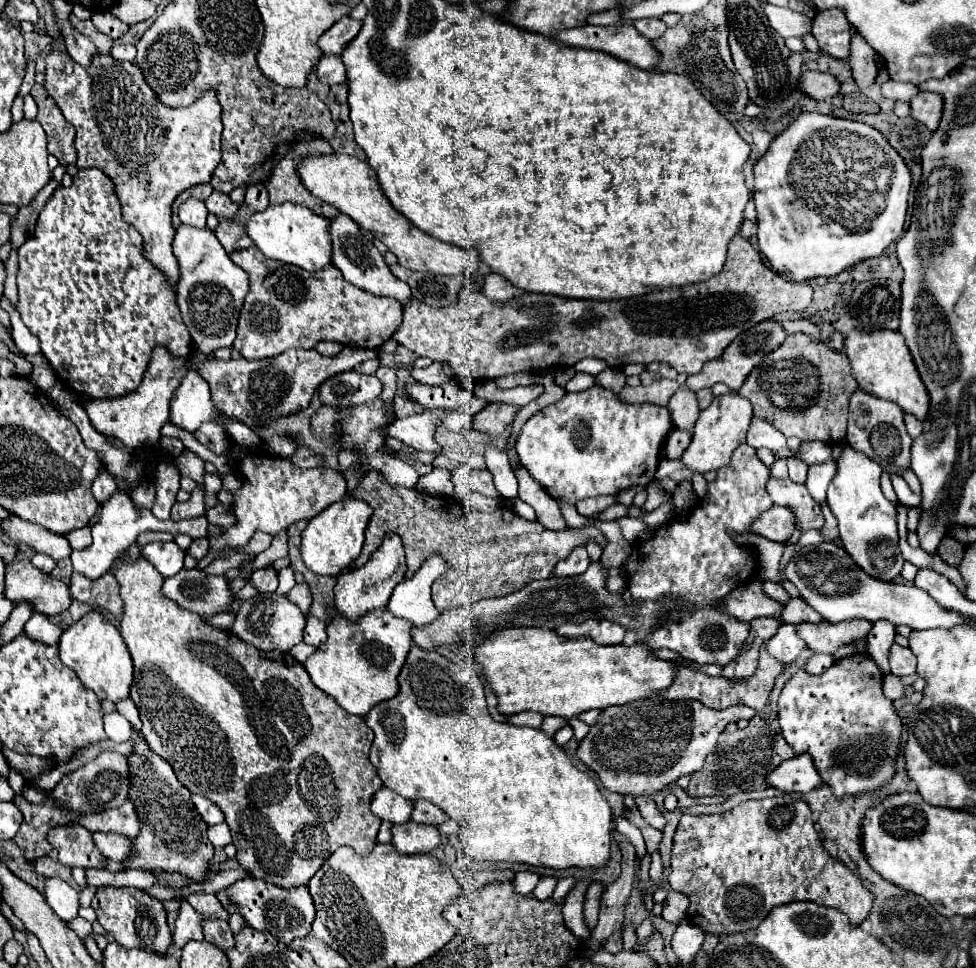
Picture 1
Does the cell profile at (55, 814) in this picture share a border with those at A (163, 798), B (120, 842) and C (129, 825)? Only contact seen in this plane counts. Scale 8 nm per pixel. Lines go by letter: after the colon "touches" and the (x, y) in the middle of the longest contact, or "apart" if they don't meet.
A: touches (127, 777)
B: apart
C: touches (100, 811)

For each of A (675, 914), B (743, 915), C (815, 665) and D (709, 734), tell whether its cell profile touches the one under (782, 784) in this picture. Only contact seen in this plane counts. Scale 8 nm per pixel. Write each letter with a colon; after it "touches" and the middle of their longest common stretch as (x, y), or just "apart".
A: apart
B: touches (794, 792)
C: apart
D: apart

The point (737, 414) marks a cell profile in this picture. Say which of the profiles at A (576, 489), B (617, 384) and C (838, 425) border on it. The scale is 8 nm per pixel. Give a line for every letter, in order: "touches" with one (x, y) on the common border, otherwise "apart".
A: touches (656, 469)
B: apart
C: touches (746, 399)

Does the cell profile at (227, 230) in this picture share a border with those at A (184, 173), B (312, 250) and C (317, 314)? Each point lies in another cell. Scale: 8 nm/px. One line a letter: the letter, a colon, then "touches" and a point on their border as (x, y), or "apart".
A: apart
B: touches (247, 234)
C: touches (240, 249)

